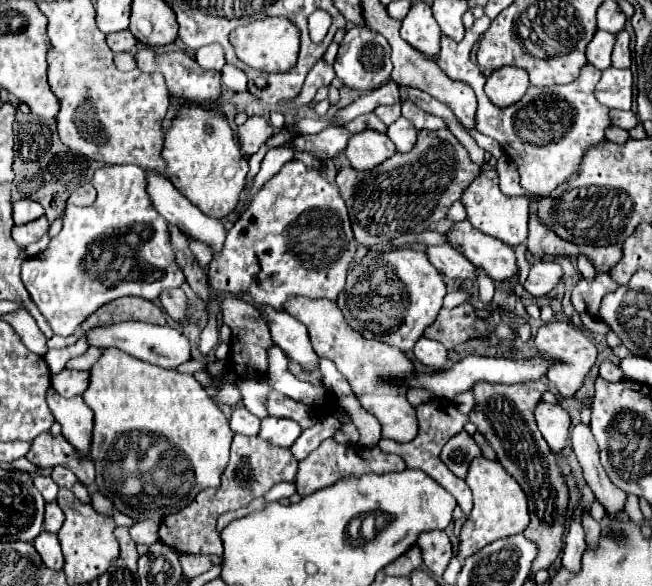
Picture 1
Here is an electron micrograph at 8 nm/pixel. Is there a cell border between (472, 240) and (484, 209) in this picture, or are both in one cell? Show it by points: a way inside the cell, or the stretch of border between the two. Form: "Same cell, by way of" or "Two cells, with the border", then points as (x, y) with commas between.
Two cells, with the border (466, 220), (472, 224), (474, 229), (500, 239), (506, 245), (511, 245), (515, 248)

